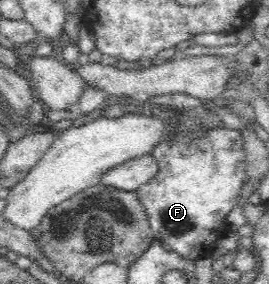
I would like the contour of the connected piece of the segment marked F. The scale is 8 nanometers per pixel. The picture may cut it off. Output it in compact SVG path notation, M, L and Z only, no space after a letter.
M217 128L203 138L173 138L171 142L161 142L150 155L158 162L159 170L155 178L140 186L135 193L147 213L154 236L167 250L175 251L187 261L209 257L217 240L230 230L227 216L240 198L246 170L242 135L236 129Z

